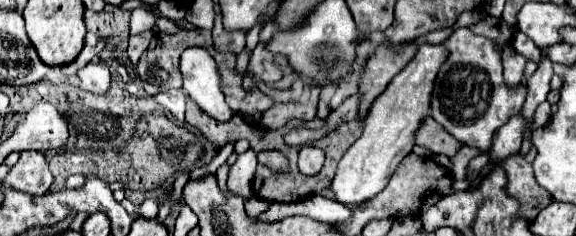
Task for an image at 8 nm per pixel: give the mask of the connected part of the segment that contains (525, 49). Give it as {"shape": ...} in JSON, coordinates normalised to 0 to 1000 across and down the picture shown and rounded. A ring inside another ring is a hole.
{"shape":[[[910,140],[894,144],[889,191],[899,225],[929,263],[929,186]]]}

